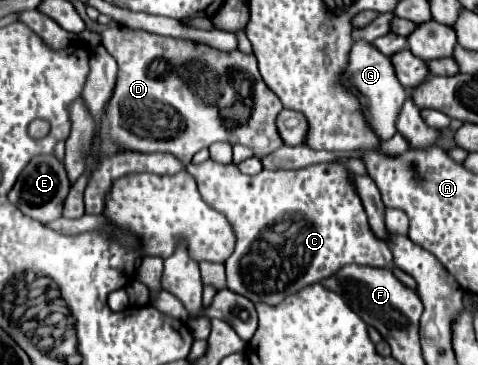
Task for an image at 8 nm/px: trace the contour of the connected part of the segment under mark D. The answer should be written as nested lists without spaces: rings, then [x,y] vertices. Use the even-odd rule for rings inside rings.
[[[116,22],[108,24],[100,36],[102,46],[116,58],[120,68],[114,96],[102,120],[102,152],[110,154],[122,148],[136,152],[170,152],[188,166],[198,150],[208,148],[214,142],[244,144],[258,158],[264,158],[284,146],[276,128],[276,116],[284,106],[280,104],[280,98],[264,84],[254,54],[244,54],[238,48],[224,52],[190,40],[164,38],[144,30],[132,30]]]

